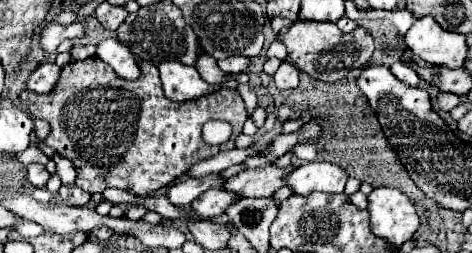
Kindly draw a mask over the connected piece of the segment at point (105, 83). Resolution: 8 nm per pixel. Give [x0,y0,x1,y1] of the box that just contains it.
[19,58,247,196]

